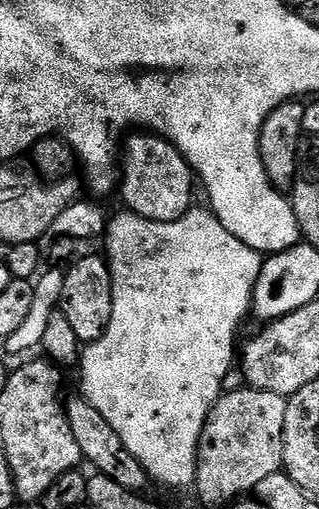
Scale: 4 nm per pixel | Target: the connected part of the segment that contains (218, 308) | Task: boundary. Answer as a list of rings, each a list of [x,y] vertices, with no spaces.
[[[191,207],[179,220],[172,222],[156,222],[144,218],[140,214],[129,210],[122,210],[118,217],[111,219],[105,228],[104,241],[106,252],[104,259],[110,265],[112,278],[112,318],[108,322],[108,330],[94,344],[85,345],[80,356],[80,369],[82,368],[81,395],[85,400],[100,410],[108,425],[112,426],[120,436],[124,448],[132,457],[136,458],[140,466],[146,471],[151,481],[159,480],[170,488],[190,488],[196,478],[198,469],[198,443],[200,434],[206,425],[206,419],[218,397],[223,395],[222,383],[230,372],[230,367],[236,364],[236,348],[234,352],[234,335],[242,324],[242,319],[252,312],[254,302],[254,287],[260,278],[260,270],[264,263],[263,253],[252,250],[240,238],[228,234],[224,226],[214,217],[209,207]]]

